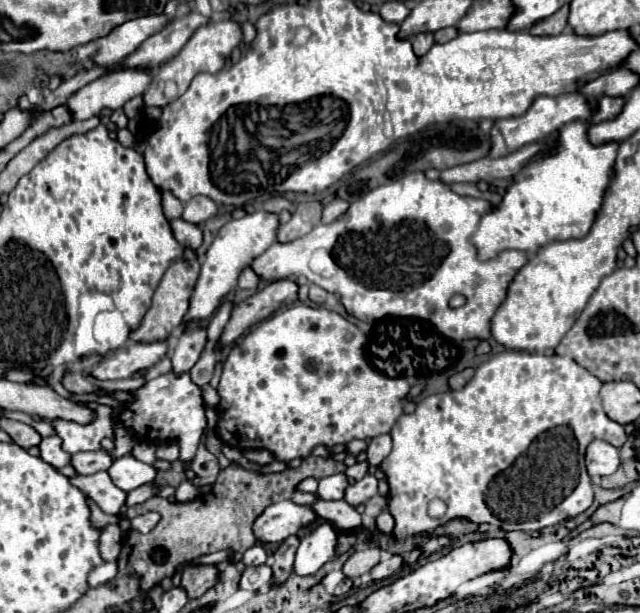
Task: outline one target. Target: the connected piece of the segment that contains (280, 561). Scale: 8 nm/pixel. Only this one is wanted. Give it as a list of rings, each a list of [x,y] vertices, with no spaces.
[[[296,535],[288,537],[274,553],[274,563],[272,563],[272,577],[274,577],[274,587],[280,587],[288,575],[292,573],[292,557],[296,555],[296,545],[300,539]]]

